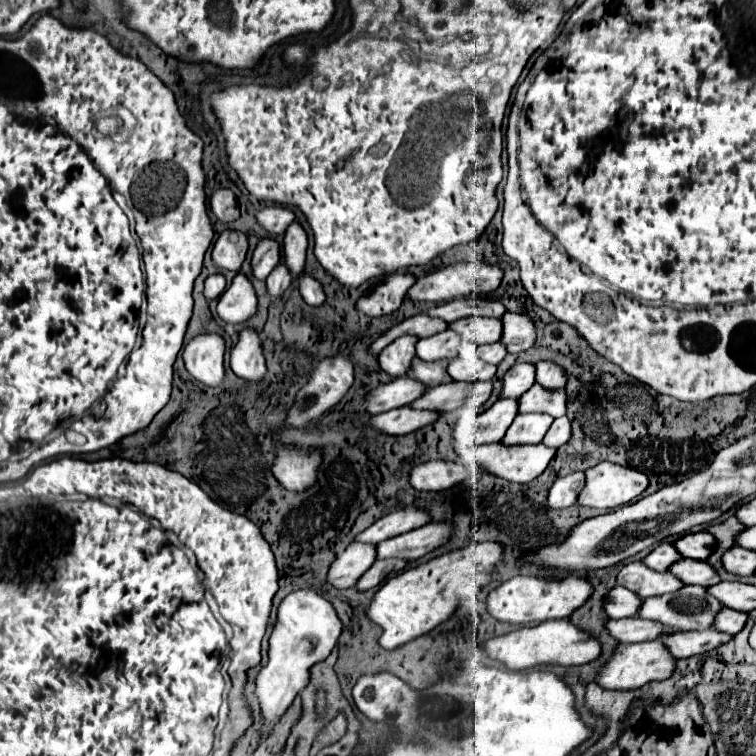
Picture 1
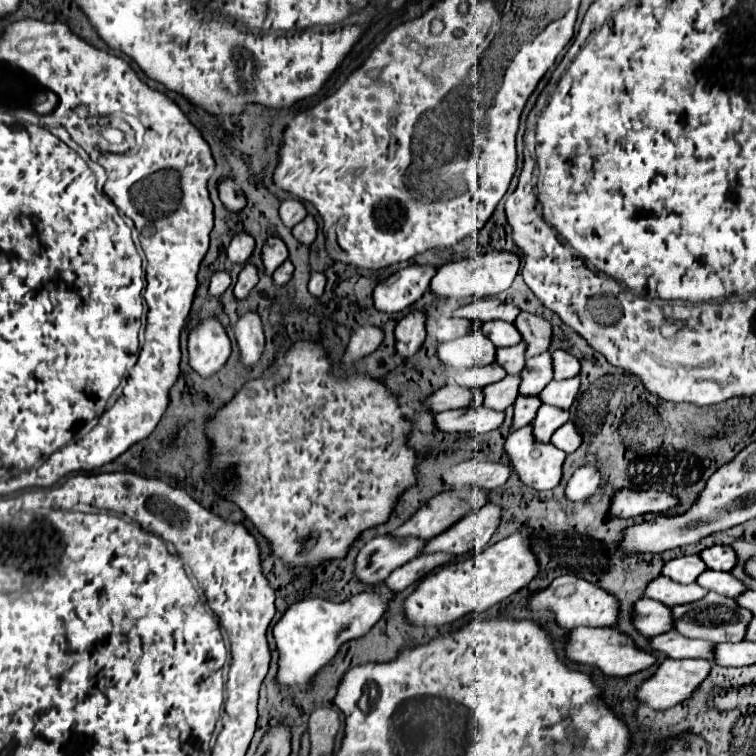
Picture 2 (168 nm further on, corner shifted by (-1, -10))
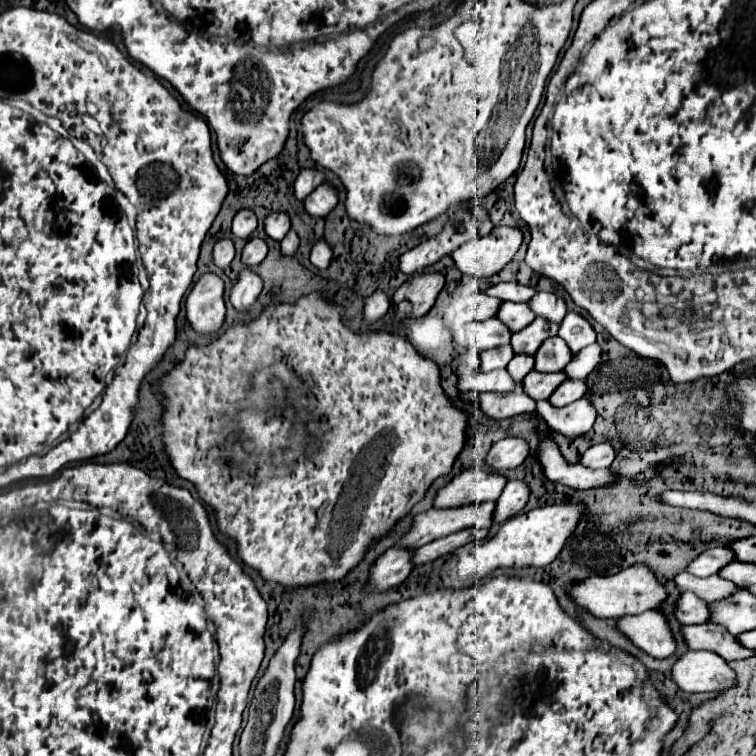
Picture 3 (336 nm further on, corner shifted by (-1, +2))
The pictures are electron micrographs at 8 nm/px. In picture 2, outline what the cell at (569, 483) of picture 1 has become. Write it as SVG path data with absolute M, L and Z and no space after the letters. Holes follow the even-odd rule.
M596 466L578 468L574 472L574 476L570 478L570 482L568 482L566 498L574 500L574 502L586 500L586 498L590 498L596 492L598 484L600 484L600 472L598 472Z

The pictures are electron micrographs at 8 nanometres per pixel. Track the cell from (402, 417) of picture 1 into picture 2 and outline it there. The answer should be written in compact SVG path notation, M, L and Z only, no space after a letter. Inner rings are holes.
M464 408L434 414L434 422L442 432L476 432L486 434L504 422L506 414L492 408Z

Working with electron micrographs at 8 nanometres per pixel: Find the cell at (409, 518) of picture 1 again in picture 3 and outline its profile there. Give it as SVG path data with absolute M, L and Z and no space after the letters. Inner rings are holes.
M468 468L442 486L434 498L434 508L460 508L466 504L496 502L508 480L498 472Z

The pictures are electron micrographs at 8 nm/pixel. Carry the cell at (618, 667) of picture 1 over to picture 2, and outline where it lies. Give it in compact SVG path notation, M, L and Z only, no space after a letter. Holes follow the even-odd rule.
M666 658L656 674L648 678L636 692L640 704L652 706L656 710L672 708L684 700L688 700L698 686L710 674L712 664L708 660L672 660Z

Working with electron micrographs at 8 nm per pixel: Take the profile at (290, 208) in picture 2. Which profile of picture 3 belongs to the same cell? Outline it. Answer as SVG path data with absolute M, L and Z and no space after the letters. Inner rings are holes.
M302 170L294 182L294 196L302 202L316 186L320 186L324 174L320 170Z

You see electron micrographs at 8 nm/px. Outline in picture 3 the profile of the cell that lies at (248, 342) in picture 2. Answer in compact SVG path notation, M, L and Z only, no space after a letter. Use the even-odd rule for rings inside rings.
M252 270L240 272L238 282L232 288L230 302L238 312L250 312L262 292L262 280Z

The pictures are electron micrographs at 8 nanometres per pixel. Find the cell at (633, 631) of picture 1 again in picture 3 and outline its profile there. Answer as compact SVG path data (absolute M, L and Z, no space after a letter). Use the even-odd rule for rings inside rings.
M692 624L682 626L684 642L690 650L710 650L722 656L724 660L740 660L754 656L748 648L742 648L726 628L718 624Z

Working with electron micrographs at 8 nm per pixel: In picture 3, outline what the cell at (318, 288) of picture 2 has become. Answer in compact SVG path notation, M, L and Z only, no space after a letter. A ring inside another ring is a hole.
M324 240L316 242L314 248L312 248L312 252L310 252L310 262L312 262L318 270L326 270L326 268L330 266L330 258L332 258L330 246L328 246Z

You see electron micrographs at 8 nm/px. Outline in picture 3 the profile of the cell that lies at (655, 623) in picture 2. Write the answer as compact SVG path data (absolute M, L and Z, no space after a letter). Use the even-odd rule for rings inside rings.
M684 592L676 600L674 616L680 624L702 624L708 620L708 604L696 598L692 592Z

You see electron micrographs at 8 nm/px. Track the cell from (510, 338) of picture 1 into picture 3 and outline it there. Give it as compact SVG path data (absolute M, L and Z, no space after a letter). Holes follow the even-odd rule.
M548 292L534 294L526 304L530 306L530 310L536 316L546 318L548 322L554 322L554 324L560 324L562 318L566 316L566 302L554 294L548 294Z

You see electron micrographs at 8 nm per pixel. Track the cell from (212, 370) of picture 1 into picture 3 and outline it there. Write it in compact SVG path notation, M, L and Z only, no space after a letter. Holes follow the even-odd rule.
M204 274L186 300L186 318L198 334L218 334L226 316L224 282L216 274Z

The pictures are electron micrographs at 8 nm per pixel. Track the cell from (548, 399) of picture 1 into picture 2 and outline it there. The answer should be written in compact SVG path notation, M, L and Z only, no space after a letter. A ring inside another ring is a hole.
M574 376L570 380L552 380L540 392L540 400L544 404L552 404L552 406L558 406L562 410L568 410L576 398L578 388L580 388L580 376Z

